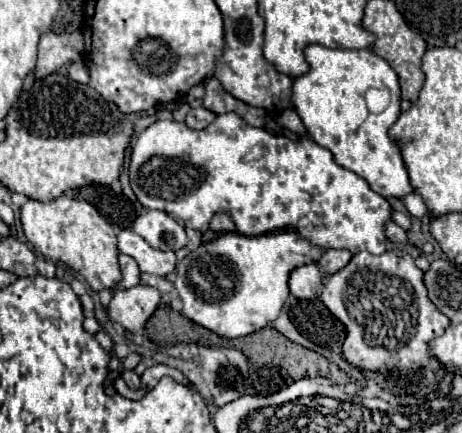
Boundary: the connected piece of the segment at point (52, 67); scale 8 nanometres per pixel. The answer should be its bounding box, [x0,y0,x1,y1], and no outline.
[34,29,84,79]

